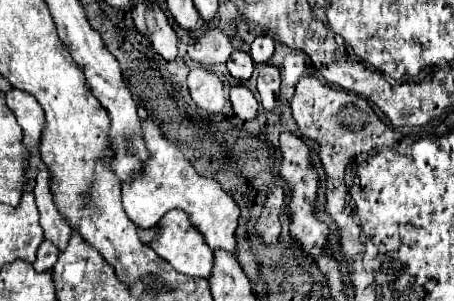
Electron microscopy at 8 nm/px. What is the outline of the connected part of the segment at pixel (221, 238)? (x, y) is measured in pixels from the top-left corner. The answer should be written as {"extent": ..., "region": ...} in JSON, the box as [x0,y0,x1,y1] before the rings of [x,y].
{"extent":[123,118,241,254],"region":[[[153,118],[141,120],[141,126],[147,150],[153,156],[147,160],[147,164],[143,164],[143,176],[137,176],[135,180],[131,180],[131,184],[123,186],[123,208],[127,216],[135,224],[139,224],[139,228],[153,228],[169,210],[179,208],[189,214],[193,226],[199,228],[211,250],[223,248],[235,254],[235,230],[239,226],[241,214],[237,202],[213,178],[199,176],[189,160],[183,156],[183,152],[173,142],[163,138],[159,124]]]}

